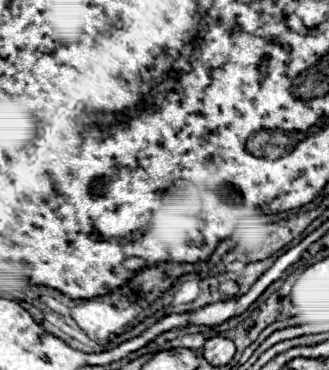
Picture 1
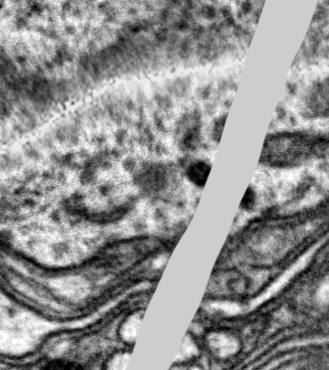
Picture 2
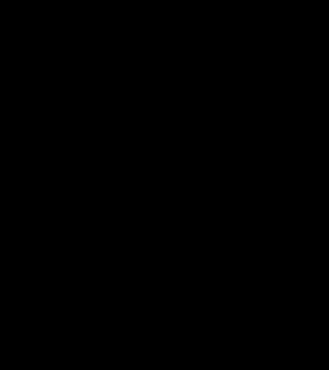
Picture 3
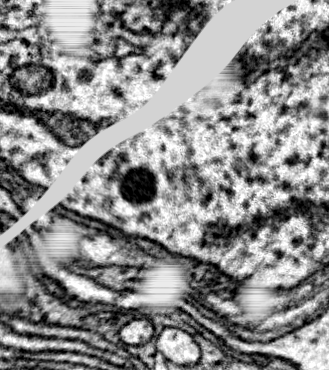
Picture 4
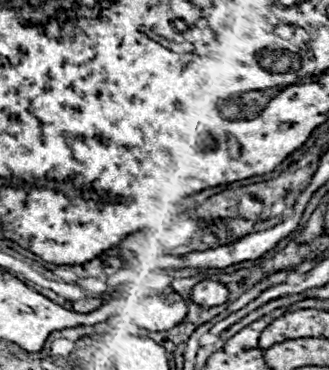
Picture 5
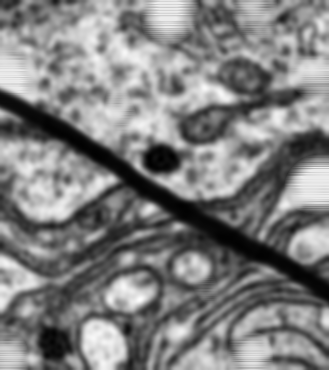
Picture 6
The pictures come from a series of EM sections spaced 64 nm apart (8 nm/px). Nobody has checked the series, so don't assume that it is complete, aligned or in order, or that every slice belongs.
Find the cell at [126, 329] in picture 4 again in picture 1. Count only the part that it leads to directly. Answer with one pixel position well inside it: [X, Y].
[220, 352]

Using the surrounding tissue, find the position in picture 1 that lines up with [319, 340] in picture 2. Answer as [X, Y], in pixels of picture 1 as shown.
[303, 326]

